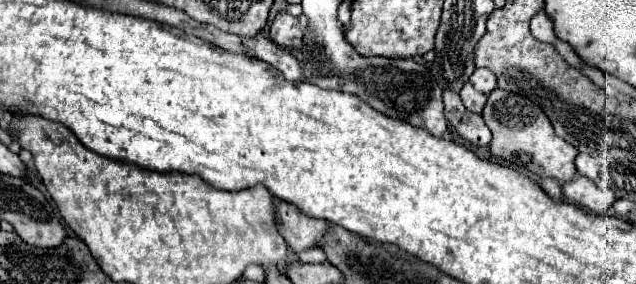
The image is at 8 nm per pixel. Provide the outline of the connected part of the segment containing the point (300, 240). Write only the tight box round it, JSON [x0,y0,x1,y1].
[275,201,329,255]

